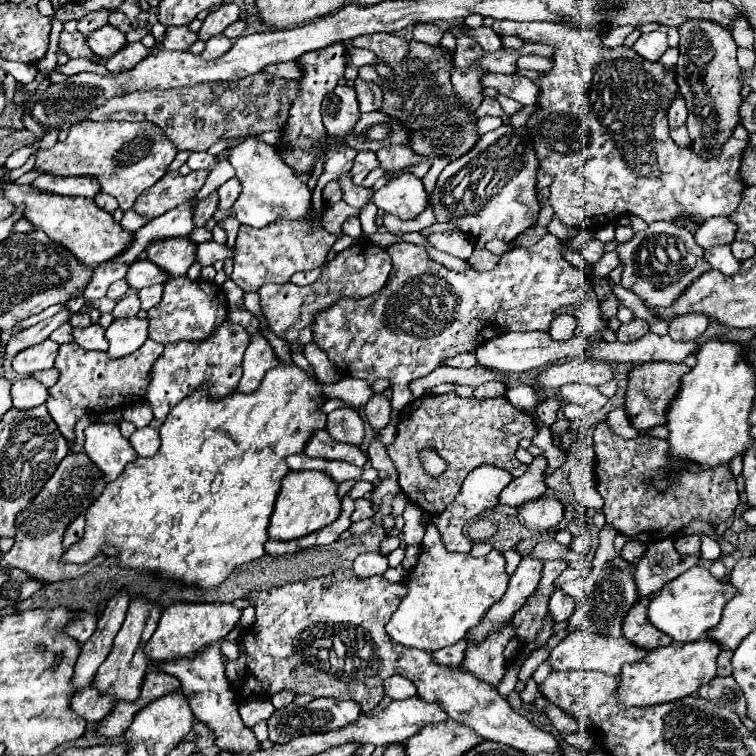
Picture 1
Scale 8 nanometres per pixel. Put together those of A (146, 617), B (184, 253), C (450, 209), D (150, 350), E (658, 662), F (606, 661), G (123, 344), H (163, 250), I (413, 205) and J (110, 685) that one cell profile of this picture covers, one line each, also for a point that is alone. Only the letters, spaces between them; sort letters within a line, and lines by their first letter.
A J
B H
C
D
E
F
G
I

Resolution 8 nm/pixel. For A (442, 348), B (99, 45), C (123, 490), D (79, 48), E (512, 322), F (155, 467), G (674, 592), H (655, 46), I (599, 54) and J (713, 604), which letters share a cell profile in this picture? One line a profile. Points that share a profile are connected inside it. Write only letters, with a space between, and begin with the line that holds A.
A E
B
C F
D
G J
H
I

